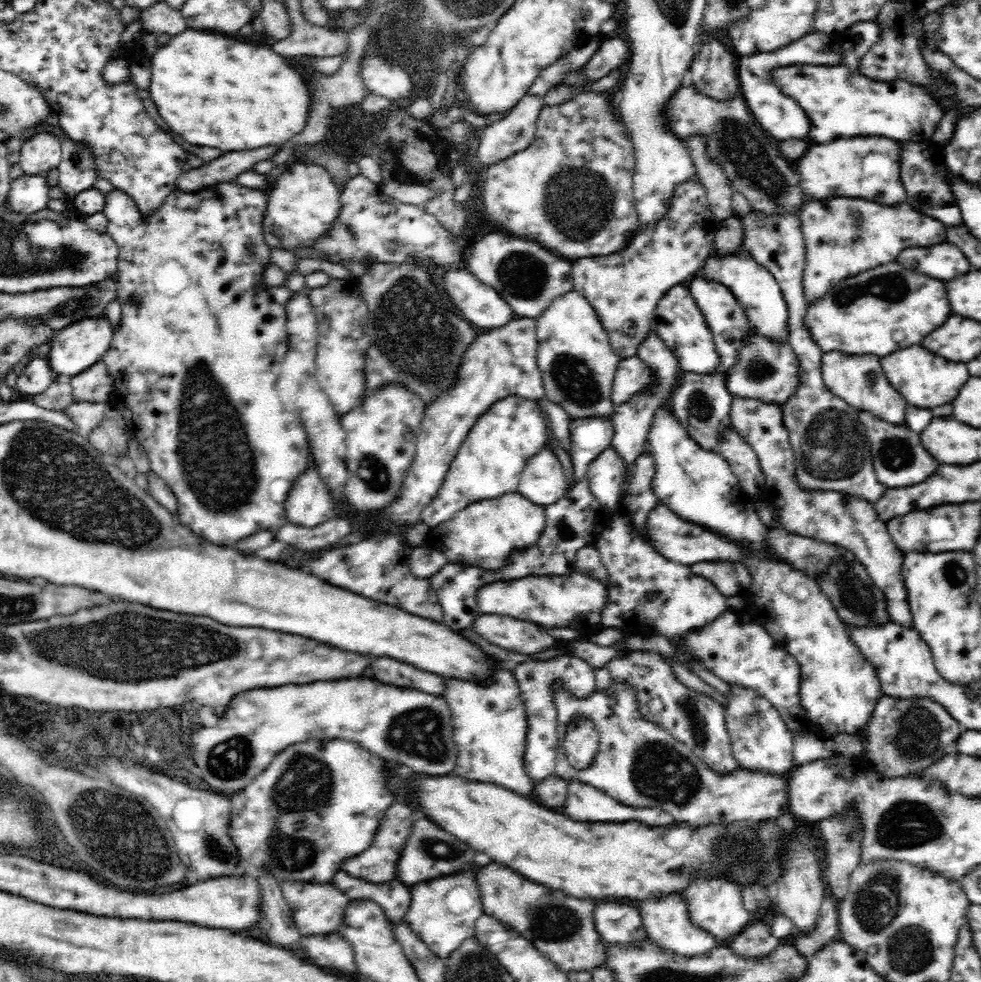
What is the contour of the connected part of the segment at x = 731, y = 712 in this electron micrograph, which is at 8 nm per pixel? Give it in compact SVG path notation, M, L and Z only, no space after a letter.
M732 685L731 691L731 698L725 707L726 724L738 769L788 775L796 765L793 763L792 735L785 720L781 718L773 704L756 691L738 685Z

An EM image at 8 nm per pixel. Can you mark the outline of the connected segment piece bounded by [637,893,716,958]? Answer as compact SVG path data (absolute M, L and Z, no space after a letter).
M684 894L668 895L666 898L662 897L662 900L648 900L637 905L648 940L662 949L692 958L702 956L716 947L715 938L695 926L689 919Z

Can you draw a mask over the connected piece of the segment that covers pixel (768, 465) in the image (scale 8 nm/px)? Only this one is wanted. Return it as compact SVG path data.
M733 397L730 414L732 428L746 439L746 443L757 455L759 469L765 477L765 489L761 489L761 493L780 511L782 527L791 533L850 550L866 567L874 584L884 593L890 620L914 629L902 577L903 552L892 541L886 523L880 520L873 504L841 492L800 489L796 483L794 452L789 443L789 433L782 418L780 404Z

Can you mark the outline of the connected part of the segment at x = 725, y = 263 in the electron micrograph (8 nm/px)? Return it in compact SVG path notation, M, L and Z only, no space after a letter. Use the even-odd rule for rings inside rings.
M712 246L706 262L702 264L702 274L706 279L722 283L728 287L738 304L742 306L748 320L757 331L774 342L787 342L788 338L788 307L786 306L782 289L775 276L751 257L748 249L742 246L738 252L721 254Z

